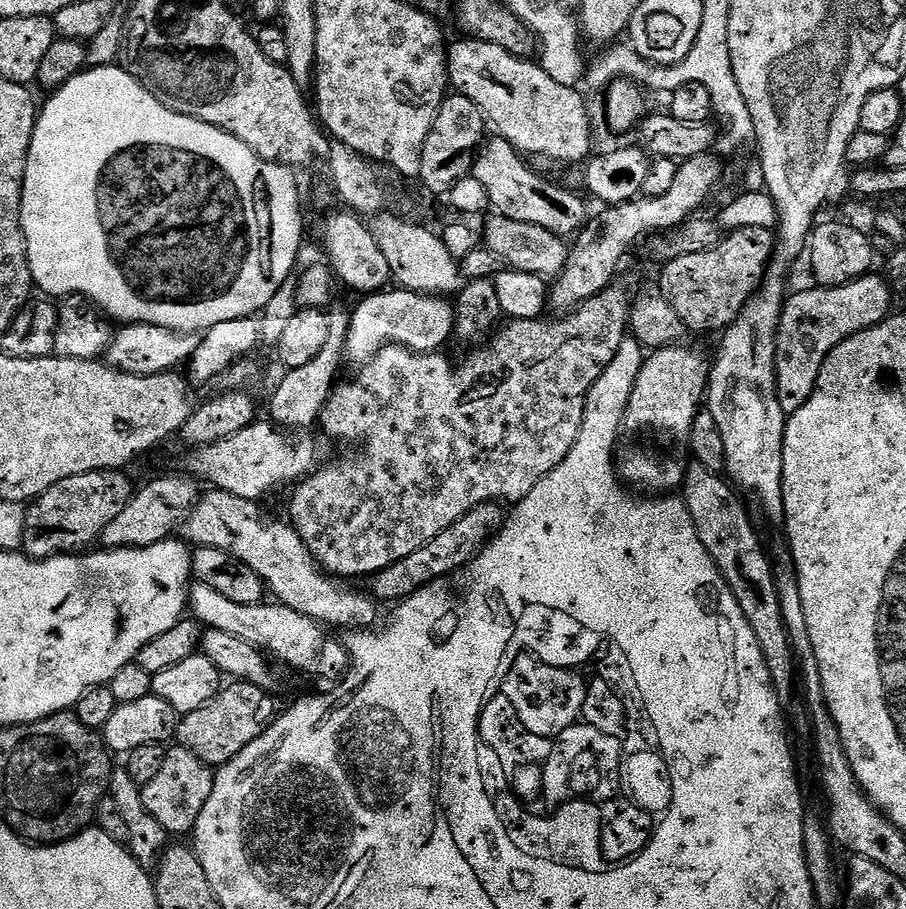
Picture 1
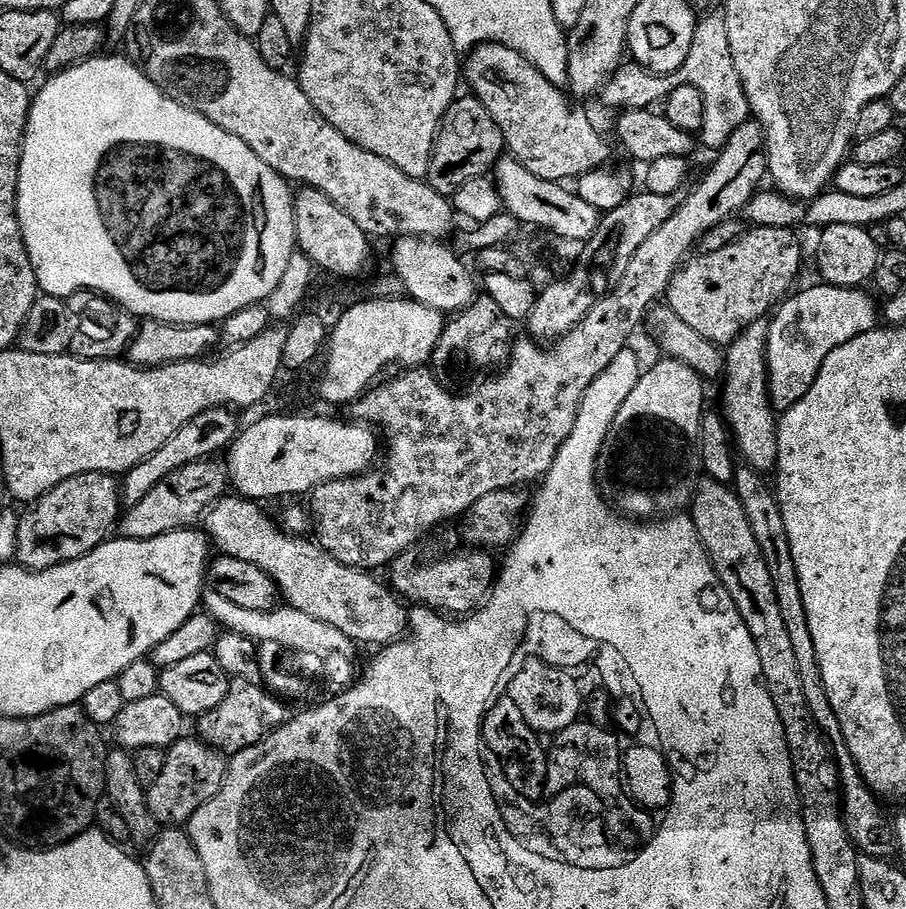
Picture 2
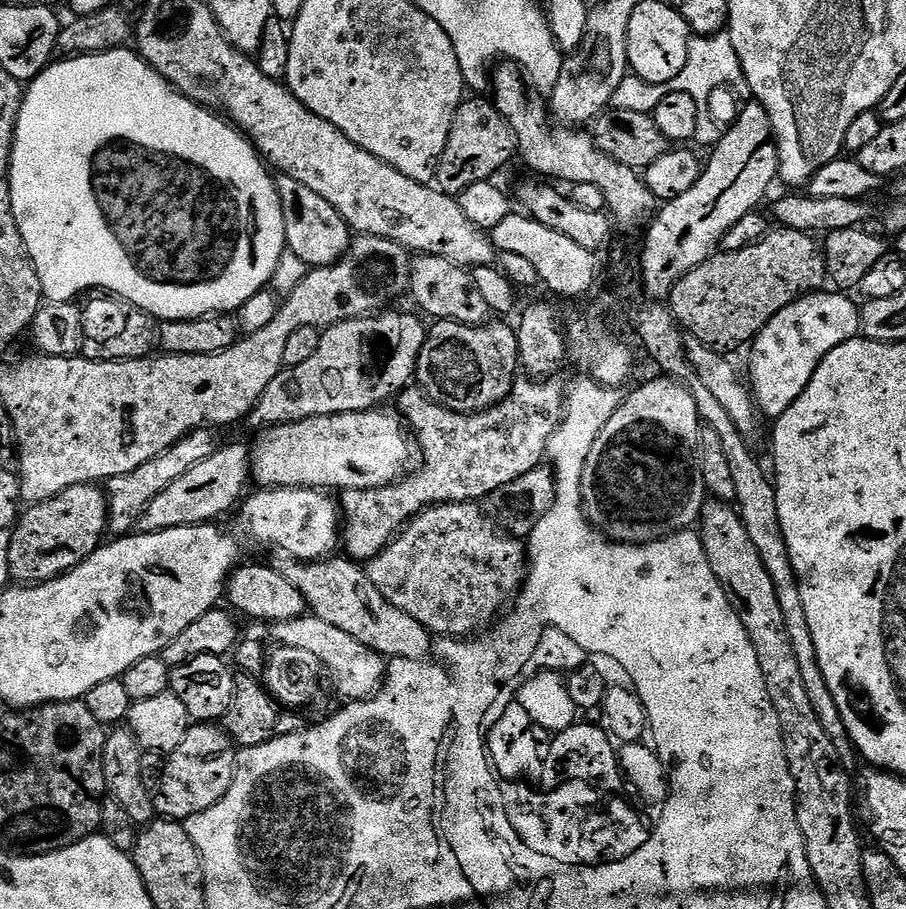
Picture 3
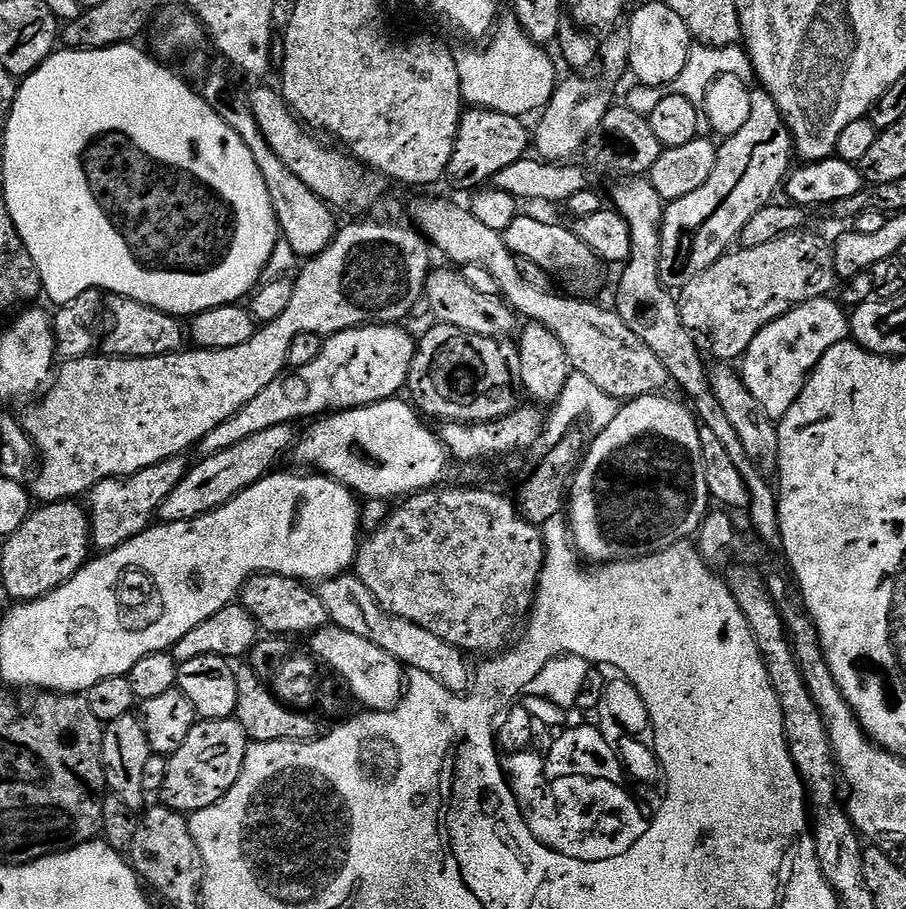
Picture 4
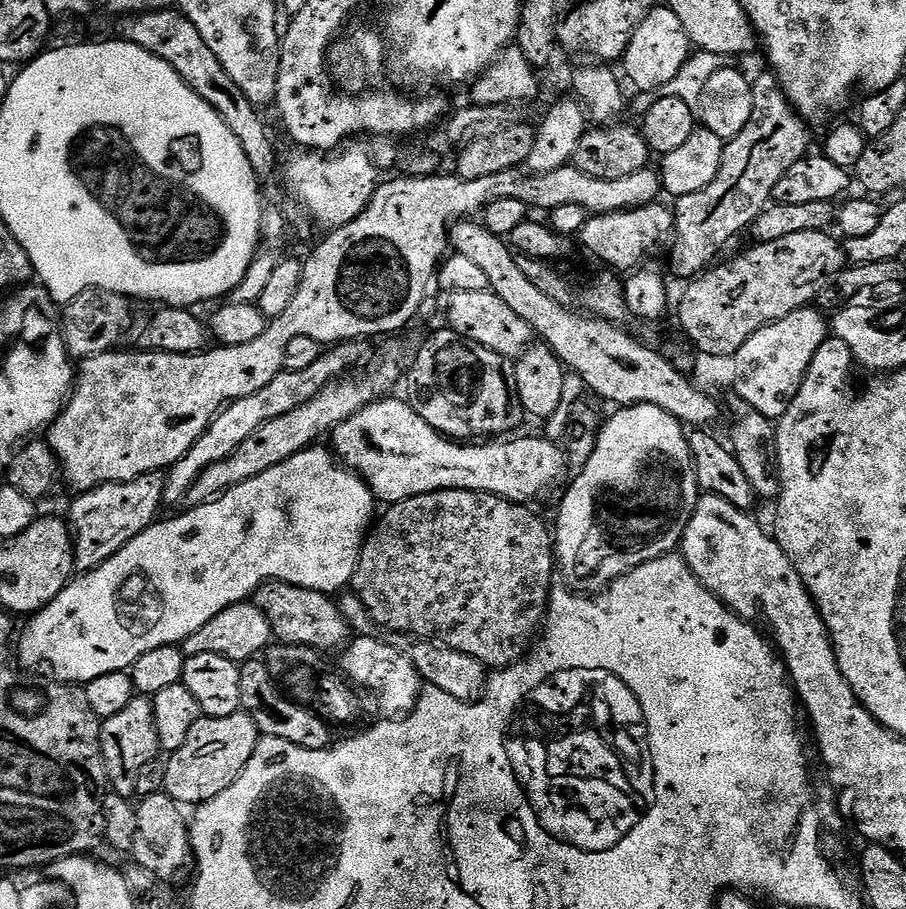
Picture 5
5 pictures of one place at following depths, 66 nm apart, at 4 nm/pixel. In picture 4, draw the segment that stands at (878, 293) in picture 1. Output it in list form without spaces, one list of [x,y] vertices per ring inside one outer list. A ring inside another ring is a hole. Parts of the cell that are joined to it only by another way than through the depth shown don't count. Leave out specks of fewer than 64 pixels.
[[[821,298],[790,309],[782,318],[767,324],[744,351],[738,364],[740,377],[772,420],[778,422],[798,402],[798,394],[802,394],[813,370],[822,362],[822,354],[849,339],[849,313],[837,304],[832,298]]]

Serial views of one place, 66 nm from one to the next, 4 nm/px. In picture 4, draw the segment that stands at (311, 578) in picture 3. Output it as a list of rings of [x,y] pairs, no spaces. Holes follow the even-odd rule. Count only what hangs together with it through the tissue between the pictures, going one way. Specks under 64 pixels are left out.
[[[355,574],[335,576],[329,580],[319,581],[318,595],[322,606],[326,606],[329,621],[342,630],[350,630],[350,634],[358,634],[358,638],[366,638],[374,642],[374,646],[382,646],[386,654],[399,660],[408,670],[422,670],[430,674],[446,690],[467,693],[470,688],[470,668],[468,672],[469,657],[460,648],[455,648],[450,642],[440,640],[430,630],[422,630],[414,622],[406,622],[402,618],[384,612],[382,606],[366,590],[366,586]]]

